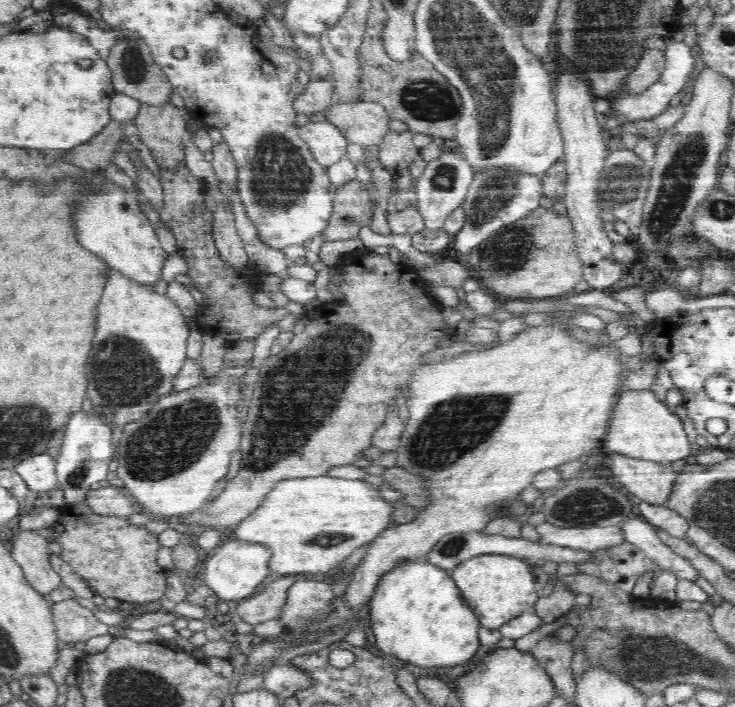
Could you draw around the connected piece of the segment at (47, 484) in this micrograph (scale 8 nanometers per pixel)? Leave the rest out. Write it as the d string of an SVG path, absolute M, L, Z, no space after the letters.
M46 454L25 458L14 469L36 494L50 493L59 486L55 469L57 459Z

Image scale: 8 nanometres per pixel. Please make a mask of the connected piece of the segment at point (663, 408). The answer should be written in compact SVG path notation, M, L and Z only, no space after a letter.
M622 390L612 408L610 428L604 441L605 453L670 463L694 458L696 447L688 441L682 421L667 403L662 403L652 390Z

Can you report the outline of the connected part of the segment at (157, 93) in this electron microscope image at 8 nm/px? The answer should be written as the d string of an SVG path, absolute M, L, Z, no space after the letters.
M134 32L122 34L110 49L106 63L110 67L111 81L116 93L127 94L141 104L162 106L162 104L170 102L173 86L162 69L154 62L149 50L150 48Z

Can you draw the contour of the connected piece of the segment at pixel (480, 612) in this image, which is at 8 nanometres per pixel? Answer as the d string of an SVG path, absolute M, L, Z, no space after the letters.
M502 554L474 556L452 568L450 575L484 628L498 629L520 614L534 611L534 604L539 598L533 563L518 557Z

